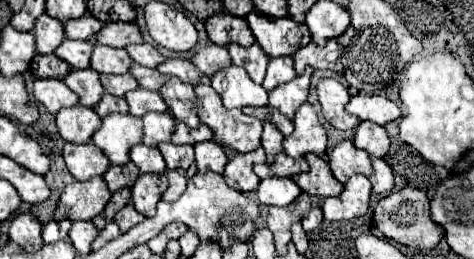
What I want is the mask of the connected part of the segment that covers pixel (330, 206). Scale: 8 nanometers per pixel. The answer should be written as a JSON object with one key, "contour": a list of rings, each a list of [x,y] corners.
{"contour":[[[355,174],[345,184],[345,190],[337,198],[325,198],[323,216],[329,222],[355,220],[367,214],[371,198],[371,182],[363,174]]]}

